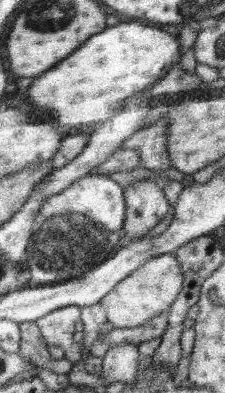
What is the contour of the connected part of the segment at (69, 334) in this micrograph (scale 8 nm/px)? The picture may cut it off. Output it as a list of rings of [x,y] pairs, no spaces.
[[[63,306],[38,318],[36,324],[45,348],[58,346],[64,351],[65,358],[77,363],[82,358],[82,348],[75,345],[73,336],[76,333],[75,324],[81,318],[82,309],[79,306]]]

